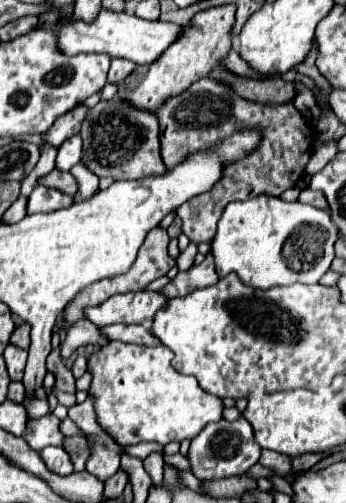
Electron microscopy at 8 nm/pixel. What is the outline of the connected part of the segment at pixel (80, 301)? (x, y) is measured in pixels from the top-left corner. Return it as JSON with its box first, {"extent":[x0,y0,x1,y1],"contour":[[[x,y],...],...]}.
{"extent":[65,226,175,324],"contour":[[[157,226],[157,230],[151,230],[141,246],[141,254],[137,256],[137,262],[133,264],[133,270],[129,270],[129,274],[121,274],[117,278],[107,278],[105,282],[97,282],[93,286],[89,286],[89,290],[83,290],[81,294],[77,294],[77,298],[73,298],[73,302],[69,302],[65,306],[65,320],[69,324],[79,322],[79,320],[85,318],[85,308],[87,306],[97,306],[101,298],[111,298],[113,294],[121,294],[121,292],[127,292],[127,290],[145,290],[153,280],[165,276],[175,266],[175,258],[171,258],[169,252],[167,252],[169,240],[171,238],[169,238],[165,228]]]}

